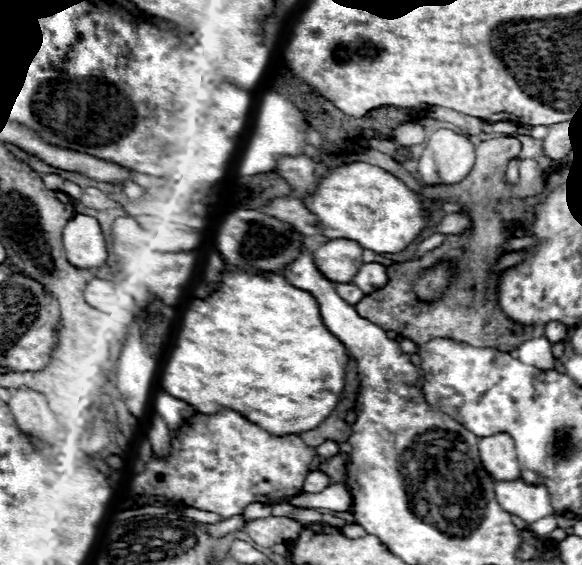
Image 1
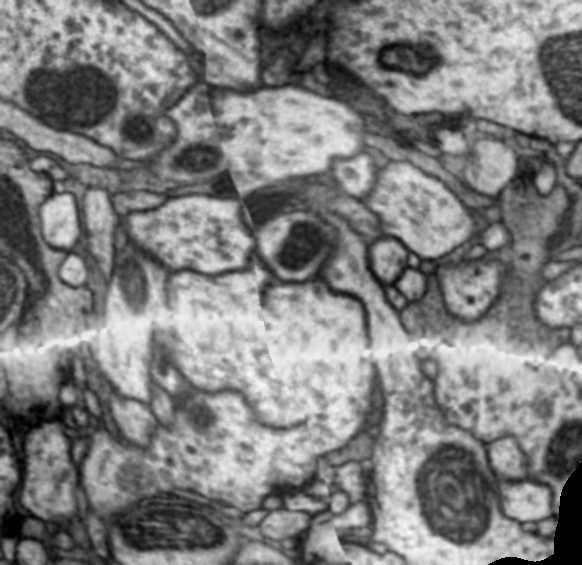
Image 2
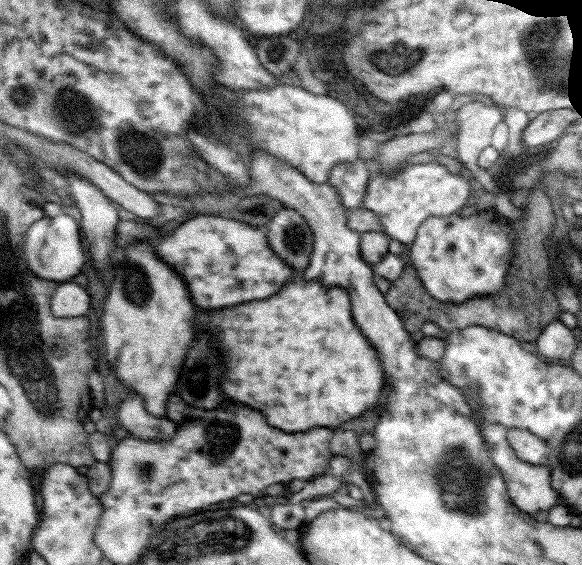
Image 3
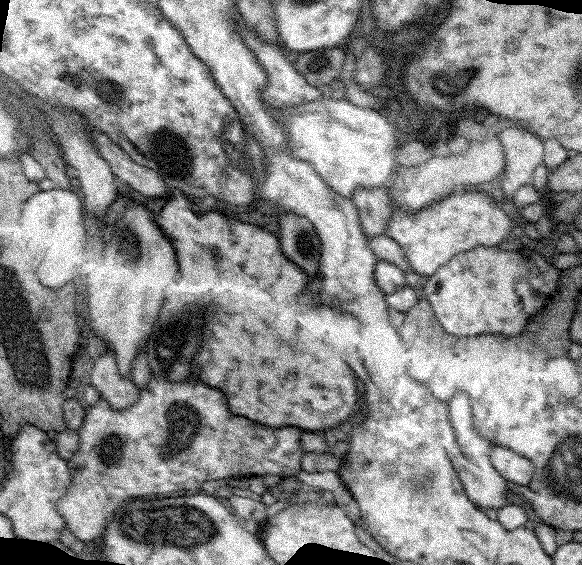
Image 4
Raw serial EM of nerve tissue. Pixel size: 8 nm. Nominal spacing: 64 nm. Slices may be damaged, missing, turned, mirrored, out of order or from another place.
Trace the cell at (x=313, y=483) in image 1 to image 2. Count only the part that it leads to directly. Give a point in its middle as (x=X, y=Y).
(x=337, y=502)

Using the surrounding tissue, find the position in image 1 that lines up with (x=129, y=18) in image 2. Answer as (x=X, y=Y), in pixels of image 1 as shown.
(x=141, y=29)

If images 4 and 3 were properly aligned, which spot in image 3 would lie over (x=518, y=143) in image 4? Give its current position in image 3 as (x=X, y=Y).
(x=479, y=110)

